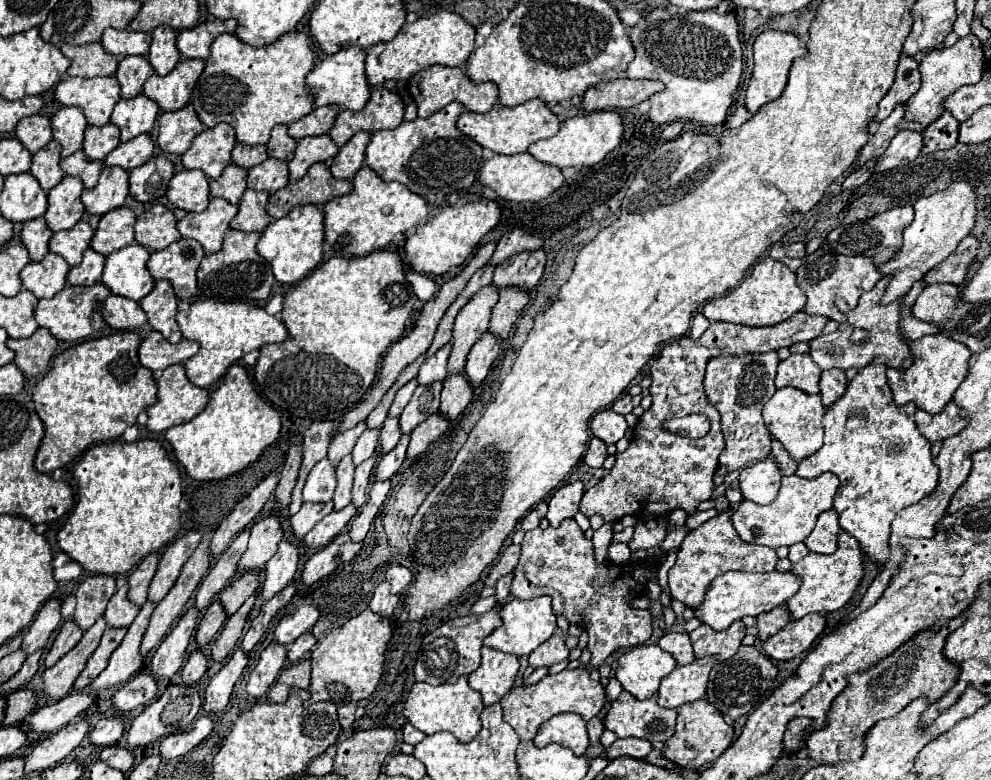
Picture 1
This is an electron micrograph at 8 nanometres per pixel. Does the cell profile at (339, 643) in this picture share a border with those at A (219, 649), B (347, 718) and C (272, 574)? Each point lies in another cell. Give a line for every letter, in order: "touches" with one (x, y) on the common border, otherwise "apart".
A: apart
B: touches (347, 702)
C: apart

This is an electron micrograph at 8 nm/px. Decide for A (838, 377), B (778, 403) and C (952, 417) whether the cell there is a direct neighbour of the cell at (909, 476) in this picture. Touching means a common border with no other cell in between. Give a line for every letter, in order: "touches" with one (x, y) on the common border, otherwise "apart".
A: touches (839, 397)
B: touches (823, 438)
C: touches (918, 429)

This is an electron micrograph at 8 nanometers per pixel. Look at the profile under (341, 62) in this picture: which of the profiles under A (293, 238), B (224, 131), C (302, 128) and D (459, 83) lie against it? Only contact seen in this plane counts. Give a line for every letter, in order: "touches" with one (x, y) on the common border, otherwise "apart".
A: apart
B: apart
C: touches (327, 105)
D: apart

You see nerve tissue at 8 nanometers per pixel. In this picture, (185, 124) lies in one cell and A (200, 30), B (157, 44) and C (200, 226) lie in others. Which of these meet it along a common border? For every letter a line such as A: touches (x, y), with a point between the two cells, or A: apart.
A: apart
B: apart
C: apart

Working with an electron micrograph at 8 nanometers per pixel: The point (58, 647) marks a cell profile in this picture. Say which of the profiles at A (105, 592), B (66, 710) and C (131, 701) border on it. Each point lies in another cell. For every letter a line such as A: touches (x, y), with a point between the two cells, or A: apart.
A: touches (77, 625)
B: apart
C: apart

